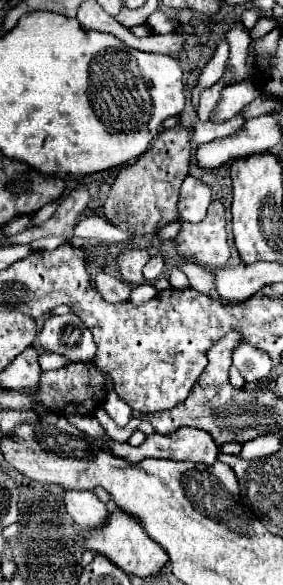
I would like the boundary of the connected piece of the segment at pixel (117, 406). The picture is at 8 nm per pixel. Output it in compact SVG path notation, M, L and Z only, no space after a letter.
M111 385L111 399L107 399L105 401L105 405L103 405L103 409L115 419L115 423L117 425L127 425L127 421L131 419L131 409L115 395L115 391L113 391L113 385Z

